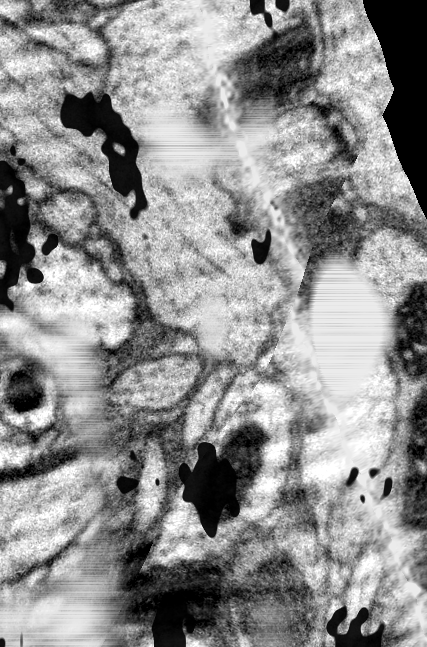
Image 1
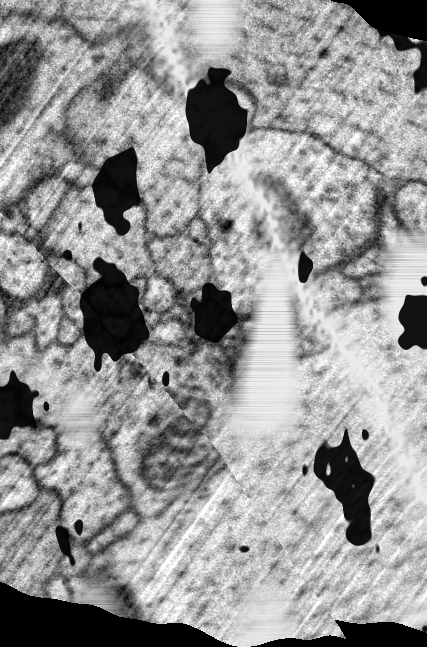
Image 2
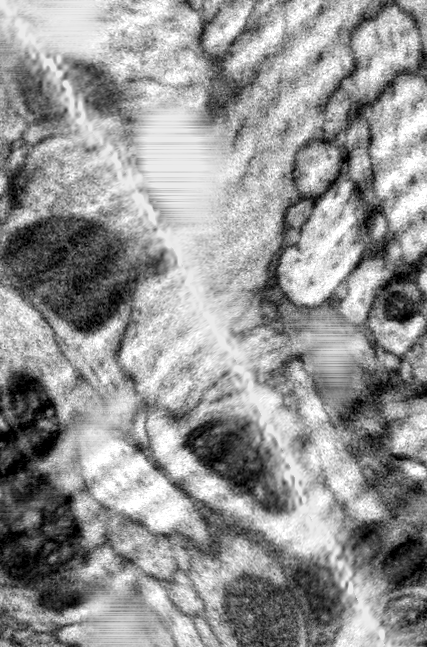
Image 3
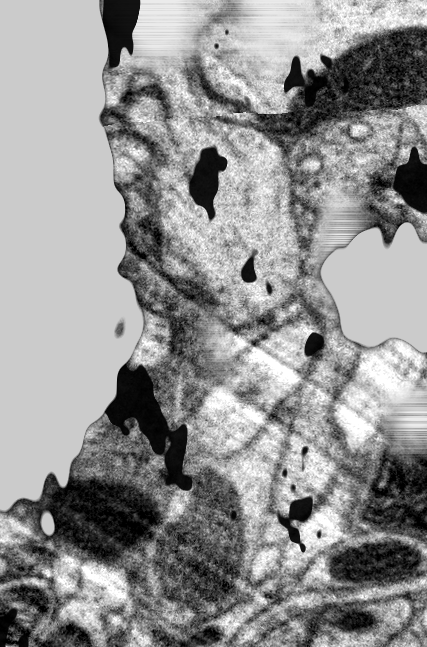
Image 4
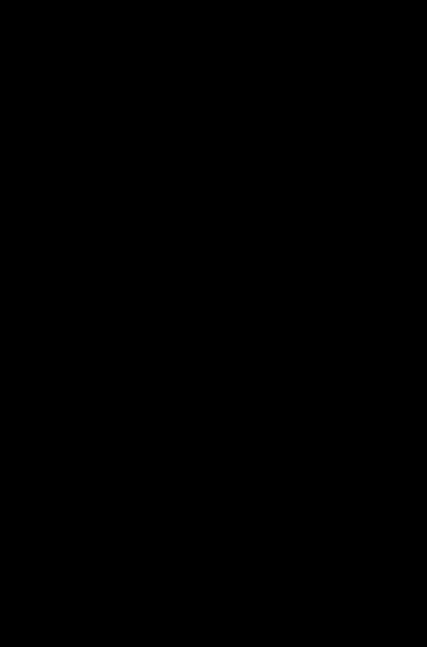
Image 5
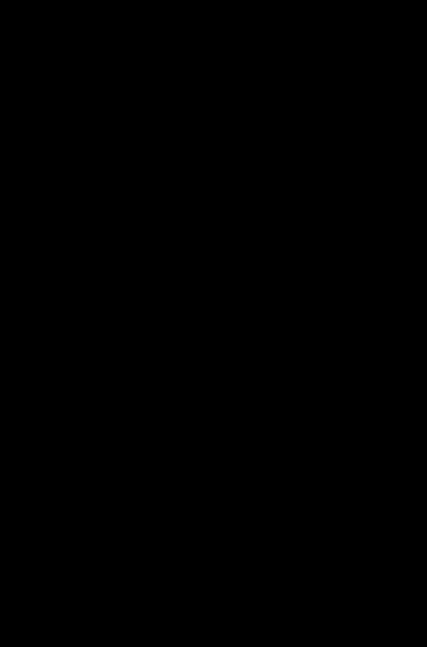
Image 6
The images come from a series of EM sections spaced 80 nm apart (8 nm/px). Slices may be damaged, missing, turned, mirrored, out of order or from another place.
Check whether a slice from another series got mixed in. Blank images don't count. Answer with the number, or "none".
2

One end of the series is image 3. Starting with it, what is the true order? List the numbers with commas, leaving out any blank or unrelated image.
3, 1, 4

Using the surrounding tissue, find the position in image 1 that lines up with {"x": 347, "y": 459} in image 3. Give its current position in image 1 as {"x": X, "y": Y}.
{"x": 135, "y": 501}

